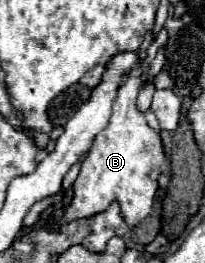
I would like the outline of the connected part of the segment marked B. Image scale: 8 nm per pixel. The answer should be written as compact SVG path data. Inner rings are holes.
M142 62L140 68L132 72L132 80L128 80L124 88L120 88L120 96L116 96L108 128L96 136L92 148L88 150L88 156L84 158L80 174L74 182L74 198L64 214L66 222L104 212L104 208L108 208L112 200L120 202L122 216L130 228L140 224L150 214L158 190L158 176L162 174L162 164L166 156L158 132L154 132L146 124L144 114L136 108L140 74Z

